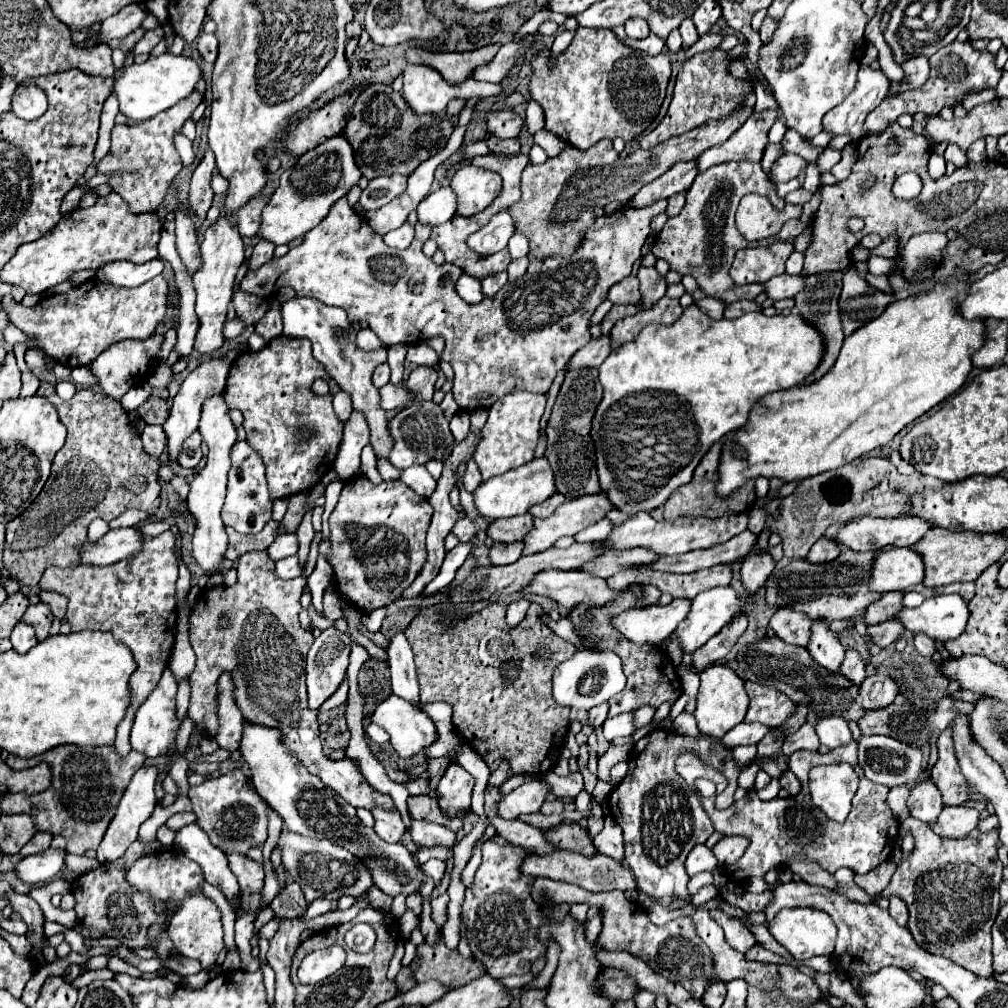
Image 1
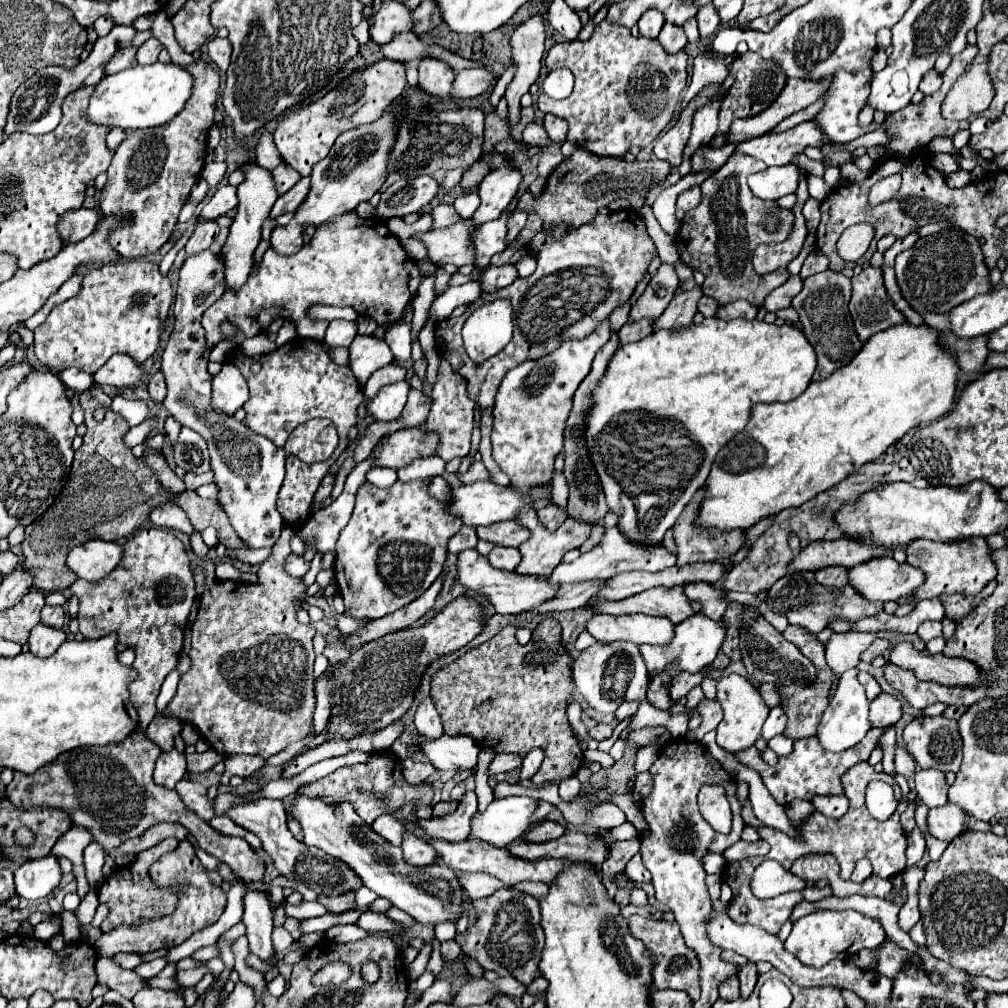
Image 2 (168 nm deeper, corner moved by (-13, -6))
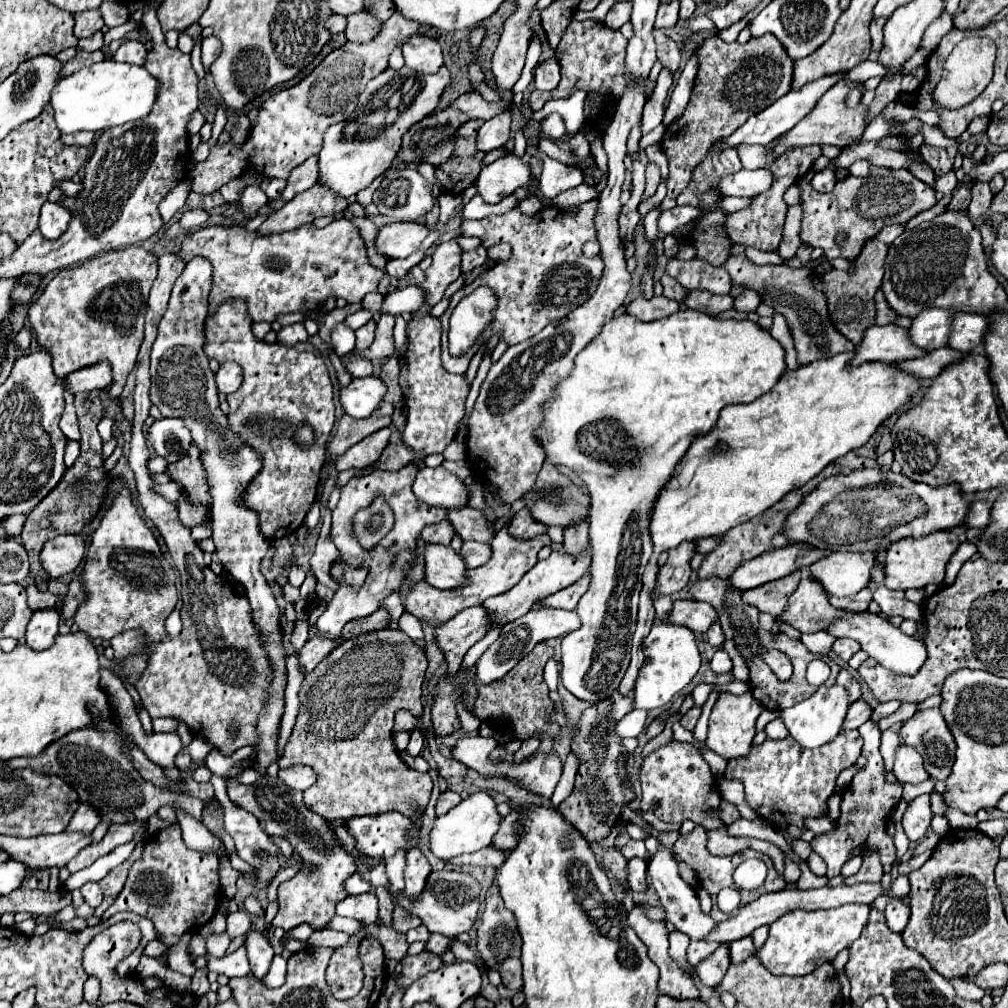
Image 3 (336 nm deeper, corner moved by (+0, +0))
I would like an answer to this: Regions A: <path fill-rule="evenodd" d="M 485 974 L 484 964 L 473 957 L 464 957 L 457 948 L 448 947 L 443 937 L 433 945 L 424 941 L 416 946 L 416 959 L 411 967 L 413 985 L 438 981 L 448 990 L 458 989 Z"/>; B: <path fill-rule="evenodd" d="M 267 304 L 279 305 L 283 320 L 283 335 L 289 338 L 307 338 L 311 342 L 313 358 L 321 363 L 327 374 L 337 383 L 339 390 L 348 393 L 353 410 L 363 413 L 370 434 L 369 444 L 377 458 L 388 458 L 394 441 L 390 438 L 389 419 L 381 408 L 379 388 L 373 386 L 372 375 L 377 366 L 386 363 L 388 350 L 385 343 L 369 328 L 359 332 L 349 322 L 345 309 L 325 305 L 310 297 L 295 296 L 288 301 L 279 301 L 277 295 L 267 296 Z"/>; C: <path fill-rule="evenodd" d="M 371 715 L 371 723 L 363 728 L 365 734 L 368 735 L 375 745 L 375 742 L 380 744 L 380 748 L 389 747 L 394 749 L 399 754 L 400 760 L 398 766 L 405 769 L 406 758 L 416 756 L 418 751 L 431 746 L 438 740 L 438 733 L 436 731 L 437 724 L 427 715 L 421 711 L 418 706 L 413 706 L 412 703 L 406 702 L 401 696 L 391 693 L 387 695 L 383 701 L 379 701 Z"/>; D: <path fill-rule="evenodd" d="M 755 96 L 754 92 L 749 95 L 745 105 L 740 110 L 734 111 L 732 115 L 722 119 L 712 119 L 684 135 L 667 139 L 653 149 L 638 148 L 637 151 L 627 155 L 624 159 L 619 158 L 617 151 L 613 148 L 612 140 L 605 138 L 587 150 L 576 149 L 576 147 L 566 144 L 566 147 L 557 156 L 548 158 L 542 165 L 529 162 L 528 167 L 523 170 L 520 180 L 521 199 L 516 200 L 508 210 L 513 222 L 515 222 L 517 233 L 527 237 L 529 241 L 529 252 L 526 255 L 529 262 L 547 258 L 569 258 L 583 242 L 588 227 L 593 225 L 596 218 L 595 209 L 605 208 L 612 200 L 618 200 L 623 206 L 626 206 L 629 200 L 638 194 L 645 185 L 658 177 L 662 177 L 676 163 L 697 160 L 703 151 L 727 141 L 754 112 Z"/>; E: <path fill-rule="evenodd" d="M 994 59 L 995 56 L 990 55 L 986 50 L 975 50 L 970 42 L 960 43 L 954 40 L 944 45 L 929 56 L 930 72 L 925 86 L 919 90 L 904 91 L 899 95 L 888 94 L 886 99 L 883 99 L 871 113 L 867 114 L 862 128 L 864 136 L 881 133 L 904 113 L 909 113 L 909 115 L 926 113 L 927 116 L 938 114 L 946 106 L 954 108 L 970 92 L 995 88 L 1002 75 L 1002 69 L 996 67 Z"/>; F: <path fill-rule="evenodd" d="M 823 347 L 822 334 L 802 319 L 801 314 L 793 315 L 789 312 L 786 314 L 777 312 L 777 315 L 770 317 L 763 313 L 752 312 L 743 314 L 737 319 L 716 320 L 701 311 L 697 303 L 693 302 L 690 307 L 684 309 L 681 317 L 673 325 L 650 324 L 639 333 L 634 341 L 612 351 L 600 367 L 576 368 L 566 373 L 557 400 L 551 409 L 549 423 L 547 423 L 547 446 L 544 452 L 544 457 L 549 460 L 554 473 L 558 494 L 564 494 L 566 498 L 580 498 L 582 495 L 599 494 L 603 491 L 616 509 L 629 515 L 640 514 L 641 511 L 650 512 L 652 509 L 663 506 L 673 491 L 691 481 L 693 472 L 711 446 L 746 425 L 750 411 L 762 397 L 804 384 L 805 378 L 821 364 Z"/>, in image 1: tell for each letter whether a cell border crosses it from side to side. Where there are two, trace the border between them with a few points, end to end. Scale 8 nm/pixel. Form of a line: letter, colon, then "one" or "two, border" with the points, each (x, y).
A: one
B: two, border (357, 331), (356, 344), (363, 350), (386, 349)
C: two, border (371, 722), (378, 724), (388, 734), (390, 738), (388, 746)
D: one
E: one
F: two, border (598, 368), (602, 394), (593, 415), (590, 435), (594, 446), (598, 482), (602, 490)

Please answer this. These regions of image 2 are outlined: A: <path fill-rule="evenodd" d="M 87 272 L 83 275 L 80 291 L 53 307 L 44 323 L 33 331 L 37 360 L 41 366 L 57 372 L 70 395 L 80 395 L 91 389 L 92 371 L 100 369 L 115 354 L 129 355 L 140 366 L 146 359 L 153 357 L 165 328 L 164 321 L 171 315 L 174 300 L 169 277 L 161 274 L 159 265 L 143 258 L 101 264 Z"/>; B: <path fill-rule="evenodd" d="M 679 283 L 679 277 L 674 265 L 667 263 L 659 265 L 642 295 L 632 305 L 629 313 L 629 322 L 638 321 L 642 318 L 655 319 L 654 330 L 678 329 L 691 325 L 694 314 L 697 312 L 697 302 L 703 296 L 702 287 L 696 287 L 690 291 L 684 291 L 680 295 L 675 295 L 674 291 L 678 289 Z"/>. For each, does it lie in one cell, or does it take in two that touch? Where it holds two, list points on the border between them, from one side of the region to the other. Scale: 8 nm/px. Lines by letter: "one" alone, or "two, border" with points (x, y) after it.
A: two, border (57, 372), (70, 366), (91, 372)
B: two, border (675, 295), (665, 308), (655, 319)

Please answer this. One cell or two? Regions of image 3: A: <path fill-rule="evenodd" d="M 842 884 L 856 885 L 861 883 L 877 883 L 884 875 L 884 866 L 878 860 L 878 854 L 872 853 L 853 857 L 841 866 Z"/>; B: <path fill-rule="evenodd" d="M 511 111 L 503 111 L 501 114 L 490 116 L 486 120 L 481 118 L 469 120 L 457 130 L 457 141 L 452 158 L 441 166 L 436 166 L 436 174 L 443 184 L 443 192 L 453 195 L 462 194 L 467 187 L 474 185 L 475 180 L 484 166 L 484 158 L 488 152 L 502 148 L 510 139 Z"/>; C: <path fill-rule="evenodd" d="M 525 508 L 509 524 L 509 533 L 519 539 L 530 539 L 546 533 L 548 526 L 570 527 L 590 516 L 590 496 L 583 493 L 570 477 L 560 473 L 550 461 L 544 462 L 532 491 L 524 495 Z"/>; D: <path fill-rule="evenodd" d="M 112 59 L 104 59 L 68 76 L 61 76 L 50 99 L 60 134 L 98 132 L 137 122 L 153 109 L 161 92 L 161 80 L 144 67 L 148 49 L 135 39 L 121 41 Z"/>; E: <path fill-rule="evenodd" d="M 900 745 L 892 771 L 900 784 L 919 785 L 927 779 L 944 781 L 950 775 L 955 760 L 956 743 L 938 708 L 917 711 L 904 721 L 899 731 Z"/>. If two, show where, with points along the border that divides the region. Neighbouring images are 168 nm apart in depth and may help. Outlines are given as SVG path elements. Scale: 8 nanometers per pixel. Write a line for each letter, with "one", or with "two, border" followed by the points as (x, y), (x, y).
A: two, border (864, 856), (858, 870), (844, 878)
B: two, border (484, 120), (478, 129), (475, 139), (476, 146), (485, 154)
C: two, border (525, 508), (537, 520), (548, 525)
D: two, border (113, 58), (128, 62), (143, 66)
E: two, border (902, 744), (911, 746), (916, 751), (923, 760), (923, 765), (930, 777)

